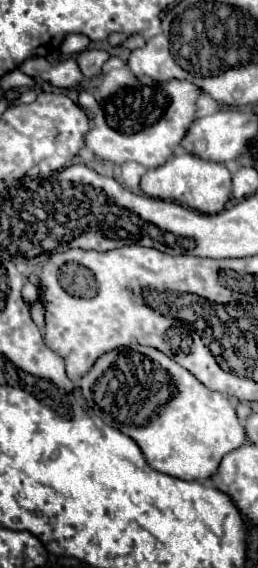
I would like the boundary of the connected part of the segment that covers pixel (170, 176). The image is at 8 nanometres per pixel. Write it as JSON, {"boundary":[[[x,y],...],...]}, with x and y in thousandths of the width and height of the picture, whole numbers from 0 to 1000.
{"boundary":[[[736,268],[682,271],[636,292],[574,299],[543,317],[543,331],[558,342],[620,352],[667,352],[791,377],[837,377],[868,370],[868,359],[891,349],[891,327],[899,327],[899,310],[868,289],[783,282]]]}

